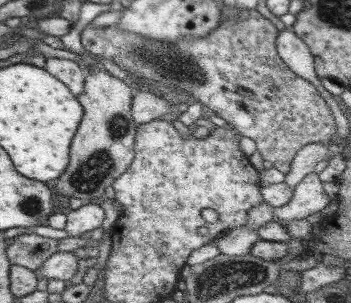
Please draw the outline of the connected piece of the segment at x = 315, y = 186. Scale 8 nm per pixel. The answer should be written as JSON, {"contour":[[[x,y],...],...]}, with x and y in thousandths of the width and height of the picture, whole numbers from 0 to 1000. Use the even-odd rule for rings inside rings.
{"contour":[[[883,568],[835,617],[821,667],[803,680],[775,683],[775,706],[798,726],[860,726],[869,713],[917,693],[934,667],[937,653],[923,637],[906,578]]]}

